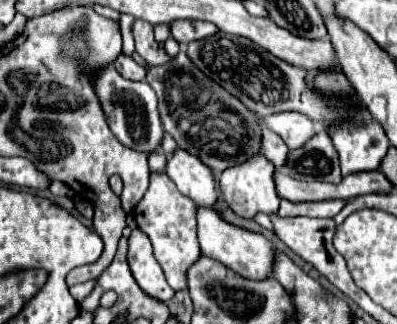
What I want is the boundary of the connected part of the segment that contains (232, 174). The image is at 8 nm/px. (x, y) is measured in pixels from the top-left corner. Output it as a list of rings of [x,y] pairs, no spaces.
[[[257,152],[251,160],[239,164],[235,168],[227,168],[221,174],[219,182],[223,184],[221,190],[223,190],[223,198],[227,200],[229,208],[233,208],[243,218],[253,218],[257,212],[265,212],[265,214],[277,212],[279,210],[279,194],[275,192],[273,174],[275,174],[273,162],[267,160],[265,154],[261,154],[261,152]]]

